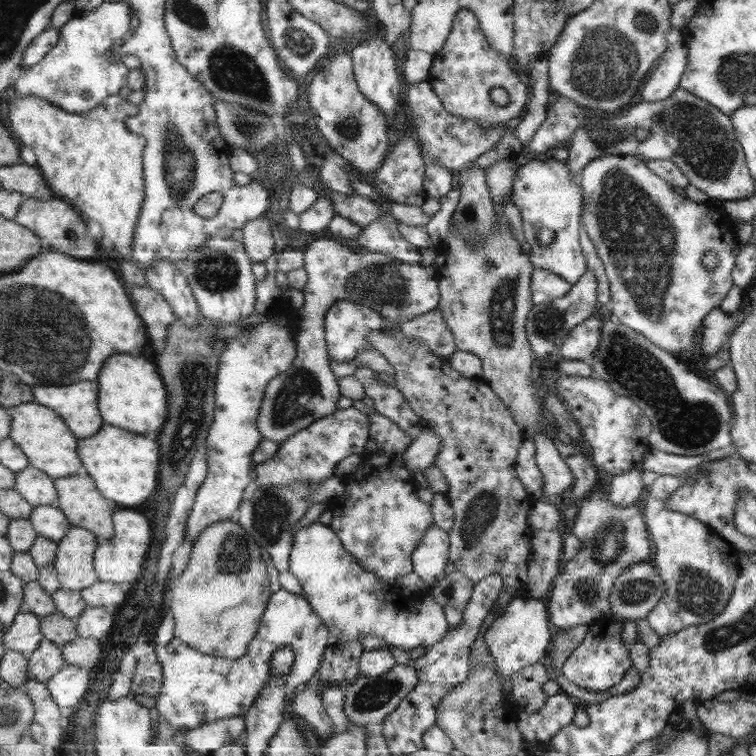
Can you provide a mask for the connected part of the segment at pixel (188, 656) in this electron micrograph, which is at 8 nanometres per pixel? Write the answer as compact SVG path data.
M285 589L271 593L260 626L248 643L244 656L239 659L227 660L202 654L176 637L166 645L152 641L163 671L162 686L155 696L159 714L156 740L160 743L172 742L174 733L183 726L193 729L218 719L244 716L270 680L271 660L281 646L291 646L295 654L292 670L284 679L286 688L292 691L298 684L303 685L319 670L323 652L331 641L328 627L312 605L304 597Z

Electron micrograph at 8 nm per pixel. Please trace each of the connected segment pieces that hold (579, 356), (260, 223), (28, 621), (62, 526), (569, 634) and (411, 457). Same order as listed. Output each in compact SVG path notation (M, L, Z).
M588 317L577 324L561 342L559 354L564 359L589 361L599 347L601 320Z
M265 215L247 222L243 226L242 232L243 245L248 256L254 262L264 263L270 252L268 221Z
M23 609L6 629L3 636L3 645L25 655L30 655L39 647L43 639L39 625L40 617Z
M55 504L35 506L29 520L36 533L53 541L59 541L73 527Z
M580 624L566 630L552 630L553 637L548 651L557 672L561 672L566 658L582 642L587 632L588 624Z
M424 423L421 425L420 435L412 441L412 444L404 452L404 465L412 473L434 465L434 458L441 448L439 434L434 433L434 429L430 429L428 425L424 425Z

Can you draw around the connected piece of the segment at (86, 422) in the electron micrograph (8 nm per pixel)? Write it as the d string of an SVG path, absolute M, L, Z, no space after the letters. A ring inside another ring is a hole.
M80 381L70 386L34 386L34 401L54 410L78 439L95 435L104 420L98 411L98 382Z

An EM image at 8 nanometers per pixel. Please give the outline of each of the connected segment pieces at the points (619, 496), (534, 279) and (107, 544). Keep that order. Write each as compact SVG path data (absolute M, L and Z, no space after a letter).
M633 467L628 472L613 475L606 500L615 507L627 507L634 504L645 487L643 471L641 467Z
M535 267L531 274L531 299L534 305L541 305L555 298L562 298L571 284L551 270Z
M116 507L112 521L114 536L98 541L93 554L93 567L100 581L128 586L140 578L142 564L149 552L150 524L142 513L124 507Z

